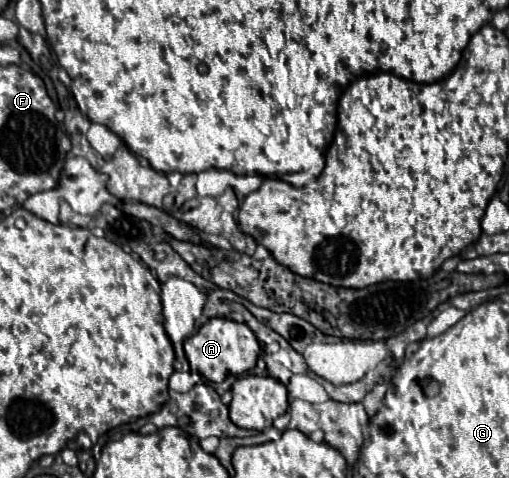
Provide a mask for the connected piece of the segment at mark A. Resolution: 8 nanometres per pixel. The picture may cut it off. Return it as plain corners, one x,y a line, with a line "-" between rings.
212,318
184,342
184,352
192,372
202,374
210,382
222,382
230,374
240,376
254,368
261,353
261,346
246,324
238,324
230,318

